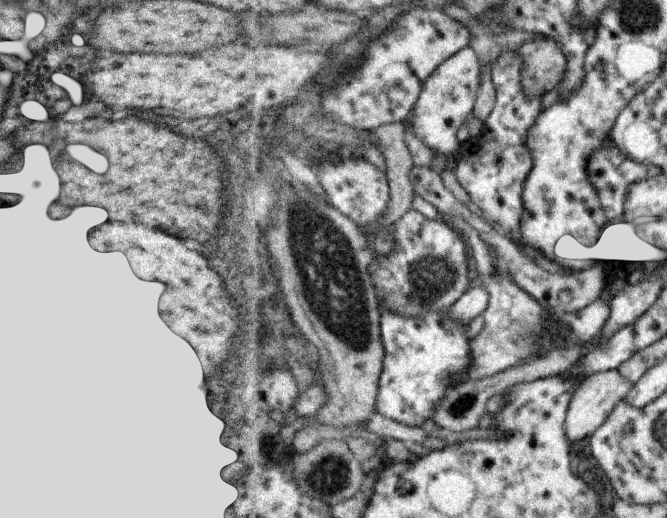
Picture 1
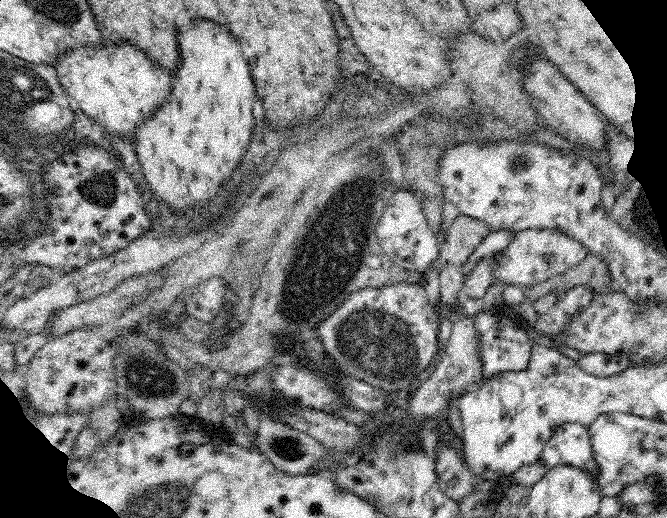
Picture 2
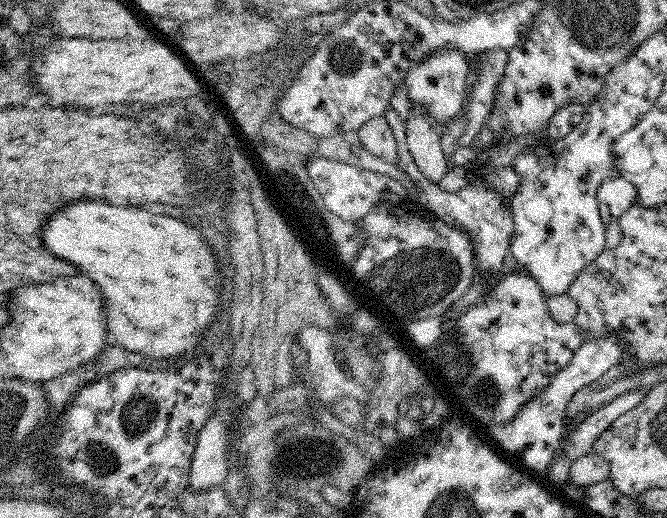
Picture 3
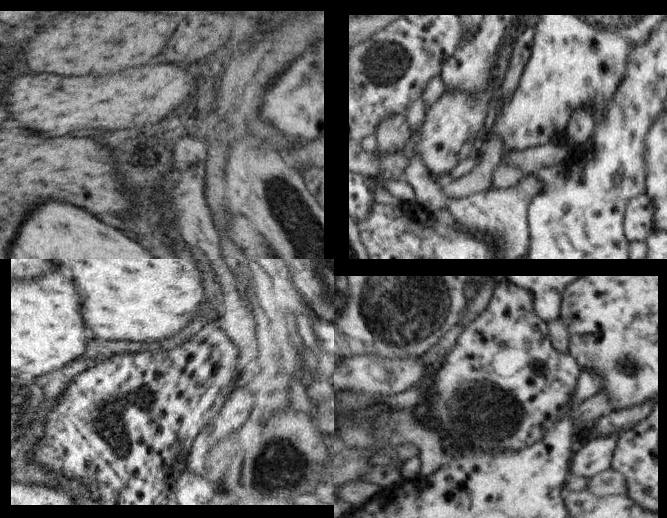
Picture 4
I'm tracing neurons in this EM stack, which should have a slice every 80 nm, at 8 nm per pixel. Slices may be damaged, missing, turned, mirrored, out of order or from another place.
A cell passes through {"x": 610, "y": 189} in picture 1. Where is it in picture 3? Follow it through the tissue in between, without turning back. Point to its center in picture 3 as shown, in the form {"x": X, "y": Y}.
{"x": 617, "y": 195}

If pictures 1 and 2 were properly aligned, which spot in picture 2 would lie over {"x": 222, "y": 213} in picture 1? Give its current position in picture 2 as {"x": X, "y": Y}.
{"x": 301, "y": 143}

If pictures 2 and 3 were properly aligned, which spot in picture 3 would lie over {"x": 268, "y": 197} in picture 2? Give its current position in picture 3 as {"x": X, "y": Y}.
{"x": 278, "y": 247}

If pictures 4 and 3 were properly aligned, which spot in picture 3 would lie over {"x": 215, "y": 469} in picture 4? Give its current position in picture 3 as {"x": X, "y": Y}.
{"x": 224, "y": 468}

